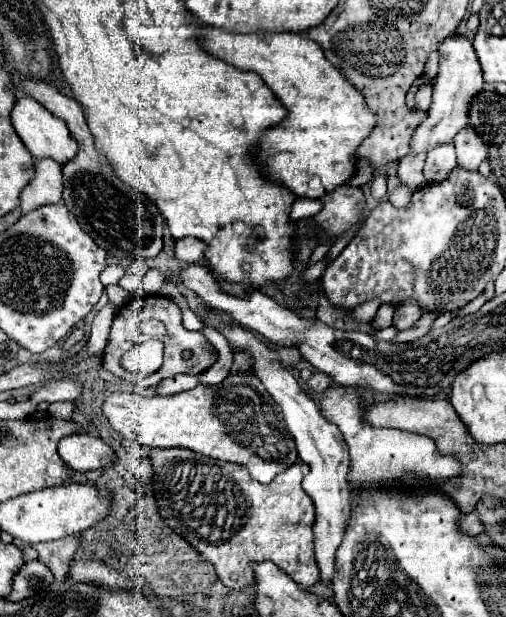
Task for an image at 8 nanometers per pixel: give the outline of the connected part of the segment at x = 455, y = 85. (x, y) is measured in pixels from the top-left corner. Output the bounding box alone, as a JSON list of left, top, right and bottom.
[410,36,486,152]

